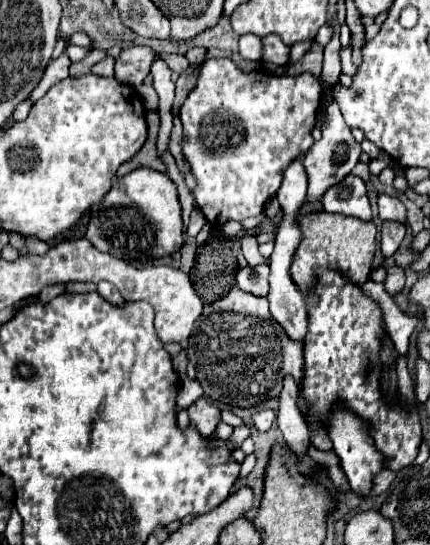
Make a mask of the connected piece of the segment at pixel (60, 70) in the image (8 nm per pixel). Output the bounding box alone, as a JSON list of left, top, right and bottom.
[29,53,71,101]

